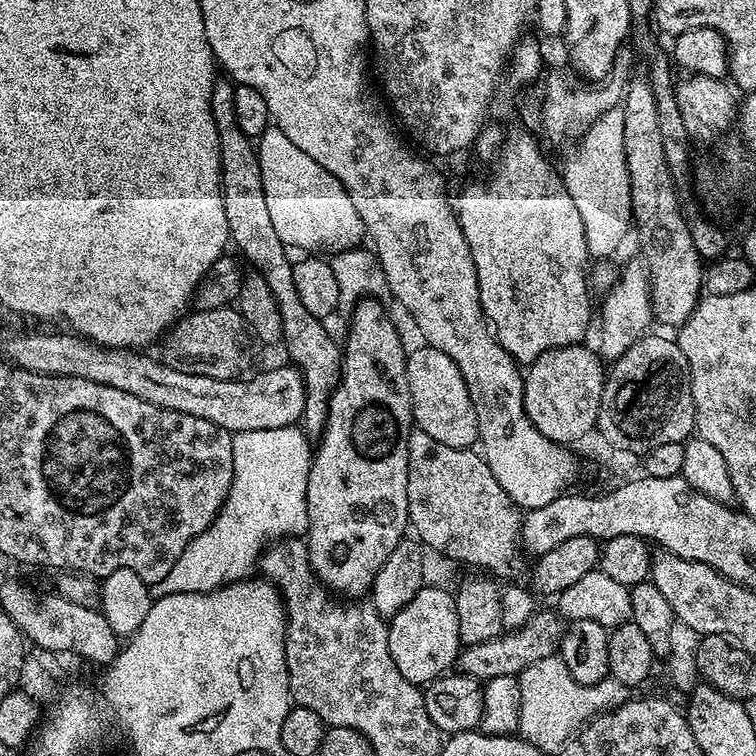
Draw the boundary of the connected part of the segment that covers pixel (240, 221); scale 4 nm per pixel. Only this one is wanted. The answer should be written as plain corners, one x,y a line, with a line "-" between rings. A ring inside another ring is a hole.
220,78
213,83
210,110
214,114
214,126
218,130
220,147
220,189
222,206
226,210
226,226
231,247
245,261
249,260
253,269
263,273
266,285
270,286
281,314
282,344
288,347
288,356
299,368
304,379
304,415
302,431
309,441
319,441
328,421
328,407
332,392
340,385
340,361
342,348
330,333
324,329
325,321
310,314
298,298
292,273
293,261
288,260
289,249
278,238
270,209
266,206
266,190
262,186
262,166
260,154
253,137
242,134
234,118
234,90
236,84
231,79
-
224,79
224,80
223,80
-
240,252
241,253
240,253
-
244,256
245,257
244,257

